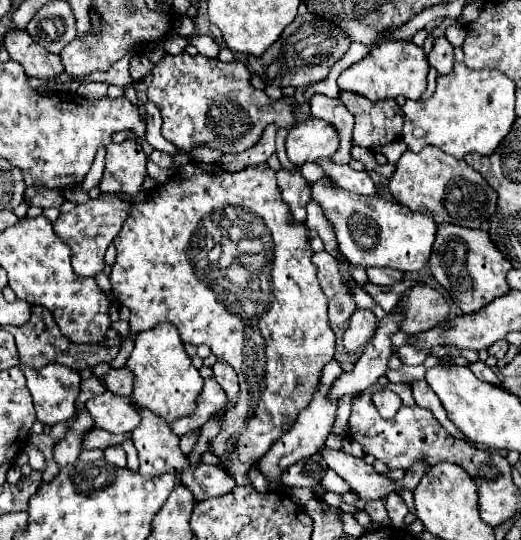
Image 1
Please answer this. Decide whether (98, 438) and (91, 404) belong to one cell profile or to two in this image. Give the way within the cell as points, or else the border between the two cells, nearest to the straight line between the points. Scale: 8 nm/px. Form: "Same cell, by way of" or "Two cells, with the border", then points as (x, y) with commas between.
Two cells, with the border (94, 427), (105, 429), (106, 431), (109, 431), (110, 433), (115, 433), (117, 435), (126, 433), (131, 434)

